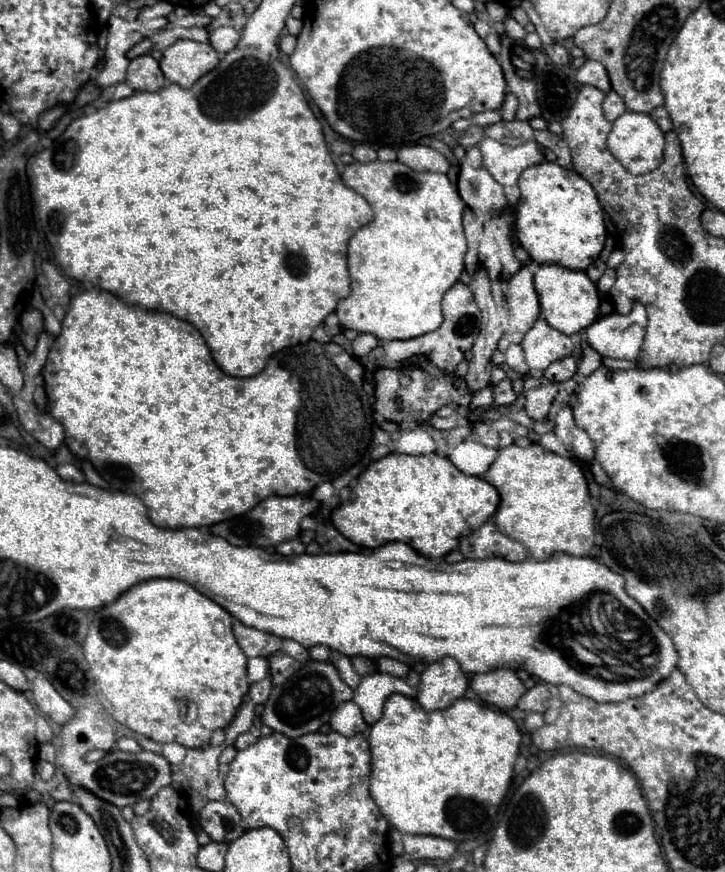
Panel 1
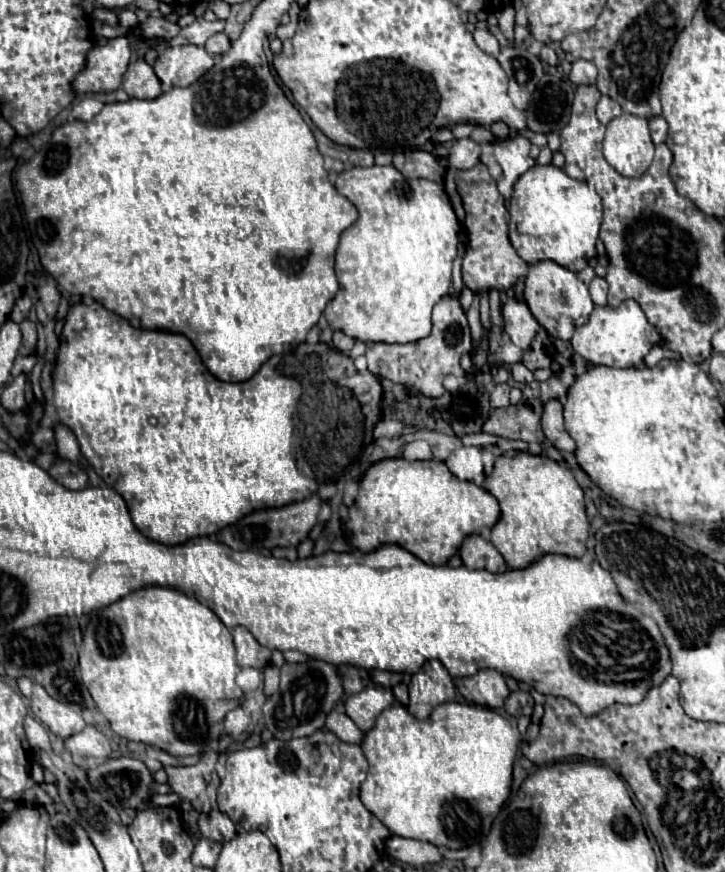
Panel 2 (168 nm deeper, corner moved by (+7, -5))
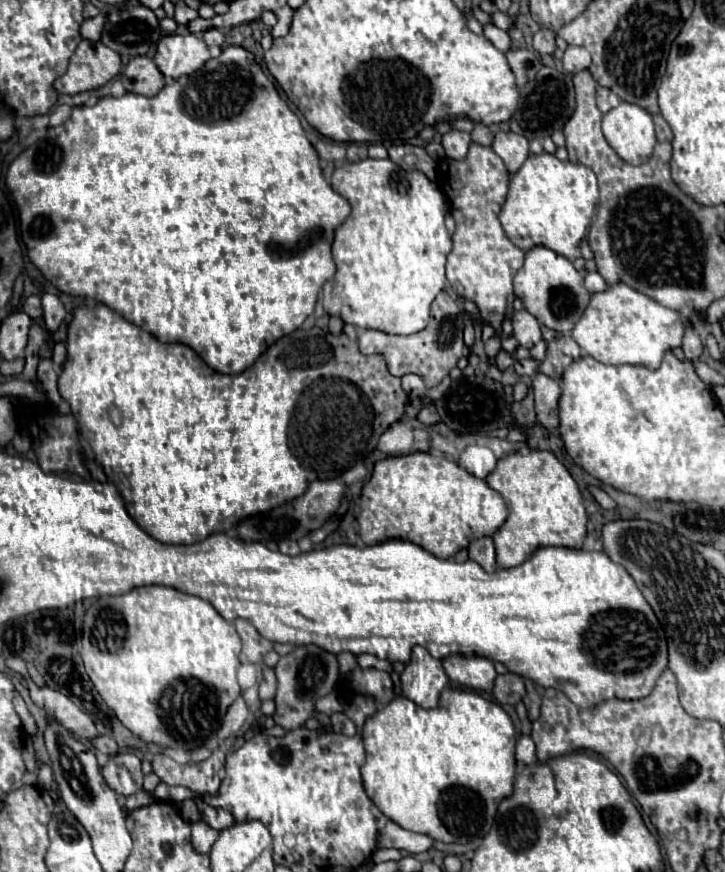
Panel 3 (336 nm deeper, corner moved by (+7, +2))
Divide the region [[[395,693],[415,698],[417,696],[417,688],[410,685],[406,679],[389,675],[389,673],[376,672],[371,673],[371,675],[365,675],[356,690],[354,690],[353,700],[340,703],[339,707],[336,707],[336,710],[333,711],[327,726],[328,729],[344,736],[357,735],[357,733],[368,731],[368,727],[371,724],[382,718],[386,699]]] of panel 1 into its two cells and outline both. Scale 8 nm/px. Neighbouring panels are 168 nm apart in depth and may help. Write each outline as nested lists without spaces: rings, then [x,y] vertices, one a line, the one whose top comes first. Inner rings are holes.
[[[383,672],[371,673],[361,679],[361,683],[354,690],[353,700],[362,710],[368,726],[382,718],[386,699],[395,693],[415,698],[417,688],[410,685],[406,679]]]
[[[348,700],[336,707],[327,727],[340,735],[351,736],[368,731],[369,726],[360,707],[354,703],[354,700]]]

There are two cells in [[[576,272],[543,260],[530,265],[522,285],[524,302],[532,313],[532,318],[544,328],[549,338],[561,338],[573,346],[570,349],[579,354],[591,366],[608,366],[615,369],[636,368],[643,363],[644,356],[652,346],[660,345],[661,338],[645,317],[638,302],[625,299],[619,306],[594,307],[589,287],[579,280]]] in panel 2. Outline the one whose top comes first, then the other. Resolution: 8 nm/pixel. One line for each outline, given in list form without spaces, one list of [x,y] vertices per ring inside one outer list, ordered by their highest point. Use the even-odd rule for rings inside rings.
[[[543,260],[530,265],[528,274],[522,280],[525,282],[525,287],[522,285],[524,302],[531,311],[532,318],[544,328],[551,339],[557,336],[568,343],[573,331],[584,324],[593,313],[594,304],[589,287],[579,279],[576,272],[571,272],[551,260]]]
[[[625,299],[616,307],[594,307],[587,321],[573,331],[568,346],[573,346],[571,352],[579,354],[591,366],[627,369],[640,366],[652,346],[660,345],[660,340],[657,329],[649,324],[641,305],[635,300]]]

